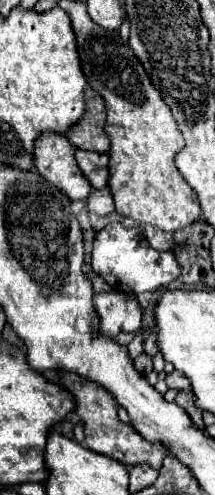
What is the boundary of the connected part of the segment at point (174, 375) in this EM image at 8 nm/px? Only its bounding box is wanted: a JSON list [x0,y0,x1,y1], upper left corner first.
[166,371,190,389]

